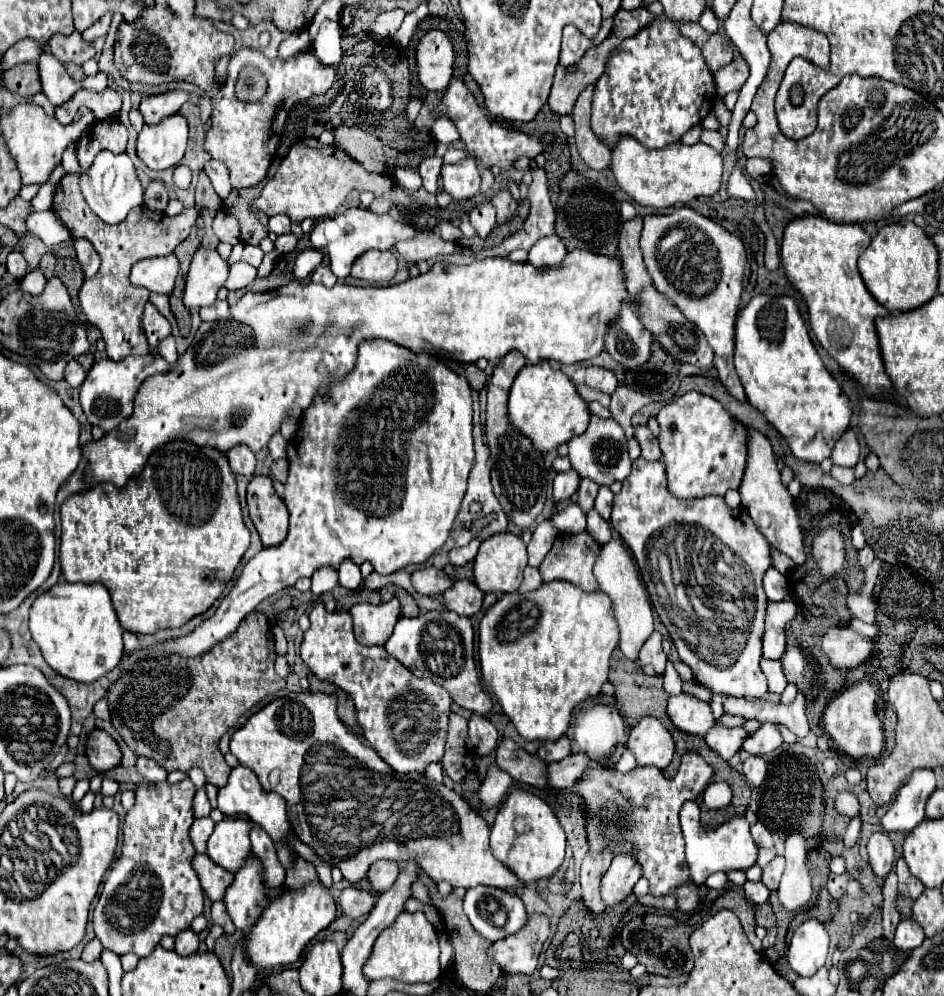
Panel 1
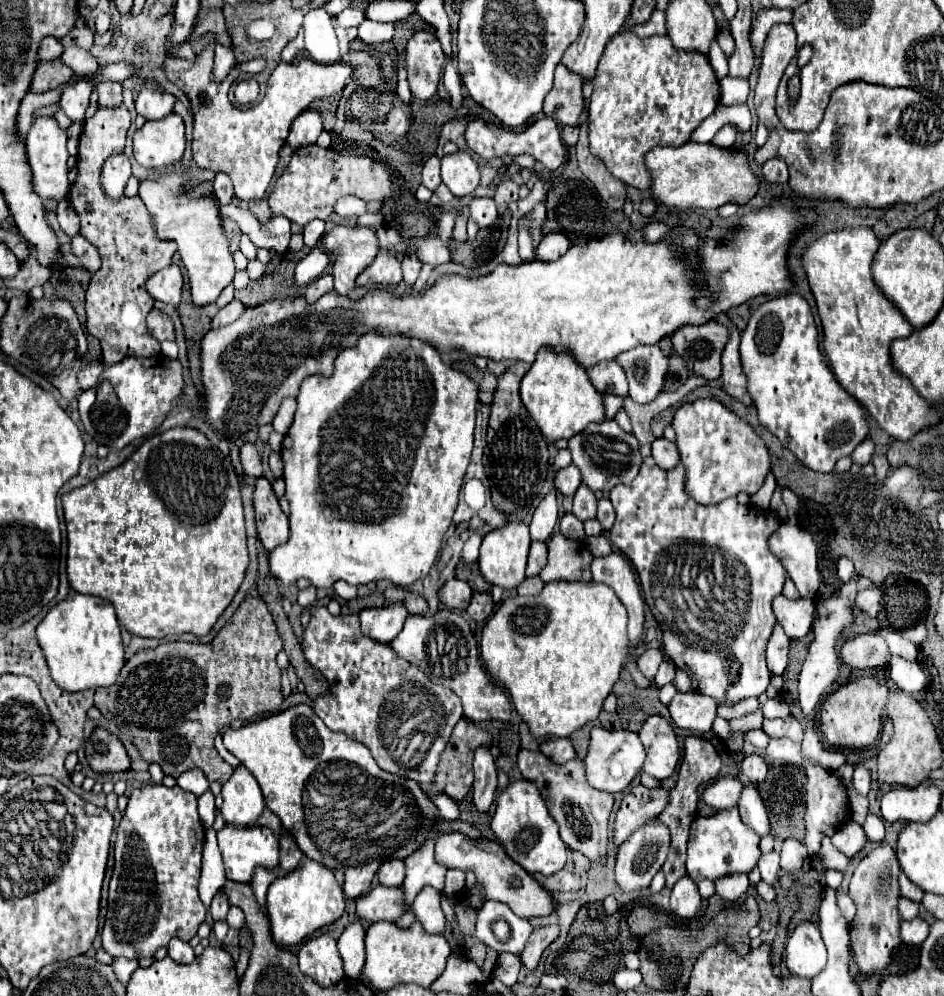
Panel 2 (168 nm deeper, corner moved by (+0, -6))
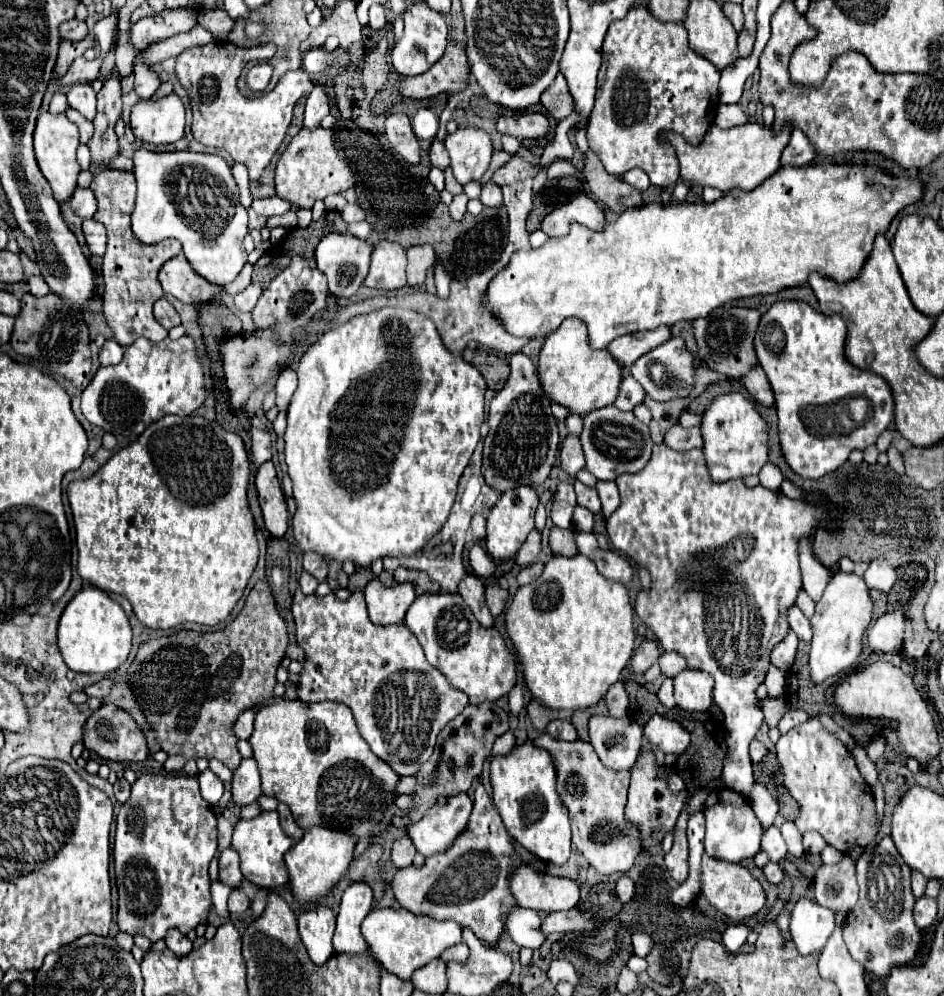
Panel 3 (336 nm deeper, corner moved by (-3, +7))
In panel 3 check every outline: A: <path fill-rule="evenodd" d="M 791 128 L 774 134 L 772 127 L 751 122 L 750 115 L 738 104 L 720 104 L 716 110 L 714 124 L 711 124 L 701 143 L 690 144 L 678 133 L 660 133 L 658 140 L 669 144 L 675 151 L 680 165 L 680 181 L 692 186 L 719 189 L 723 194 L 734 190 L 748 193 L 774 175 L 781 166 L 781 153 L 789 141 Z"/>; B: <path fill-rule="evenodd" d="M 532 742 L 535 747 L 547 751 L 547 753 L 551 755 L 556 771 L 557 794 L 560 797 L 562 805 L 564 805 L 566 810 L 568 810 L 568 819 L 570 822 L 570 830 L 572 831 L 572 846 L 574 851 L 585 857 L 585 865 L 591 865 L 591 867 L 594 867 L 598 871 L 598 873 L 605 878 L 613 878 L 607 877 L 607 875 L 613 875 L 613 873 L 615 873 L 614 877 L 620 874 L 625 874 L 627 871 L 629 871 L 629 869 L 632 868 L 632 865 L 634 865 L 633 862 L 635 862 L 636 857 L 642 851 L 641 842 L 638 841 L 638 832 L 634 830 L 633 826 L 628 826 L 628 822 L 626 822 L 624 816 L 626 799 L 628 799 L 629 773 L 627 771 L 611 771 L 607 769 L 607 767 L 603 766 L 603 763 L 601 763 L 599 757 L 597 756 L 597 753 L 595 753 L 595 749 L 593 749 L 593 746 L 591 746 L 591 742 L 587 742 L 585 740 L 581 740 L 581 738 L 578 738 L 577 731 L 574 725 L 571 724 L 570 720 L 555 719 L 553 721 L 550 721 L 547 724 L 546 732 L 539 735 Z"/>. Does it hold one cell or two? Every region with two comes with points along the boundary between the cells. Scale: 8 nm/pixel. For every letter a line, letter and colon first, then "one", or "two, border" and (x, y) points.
A: two, border (749, 121), (729, 127), (714, 124)
B: two, border (546, 731), (554, 739), (565, 741), (577, 739)

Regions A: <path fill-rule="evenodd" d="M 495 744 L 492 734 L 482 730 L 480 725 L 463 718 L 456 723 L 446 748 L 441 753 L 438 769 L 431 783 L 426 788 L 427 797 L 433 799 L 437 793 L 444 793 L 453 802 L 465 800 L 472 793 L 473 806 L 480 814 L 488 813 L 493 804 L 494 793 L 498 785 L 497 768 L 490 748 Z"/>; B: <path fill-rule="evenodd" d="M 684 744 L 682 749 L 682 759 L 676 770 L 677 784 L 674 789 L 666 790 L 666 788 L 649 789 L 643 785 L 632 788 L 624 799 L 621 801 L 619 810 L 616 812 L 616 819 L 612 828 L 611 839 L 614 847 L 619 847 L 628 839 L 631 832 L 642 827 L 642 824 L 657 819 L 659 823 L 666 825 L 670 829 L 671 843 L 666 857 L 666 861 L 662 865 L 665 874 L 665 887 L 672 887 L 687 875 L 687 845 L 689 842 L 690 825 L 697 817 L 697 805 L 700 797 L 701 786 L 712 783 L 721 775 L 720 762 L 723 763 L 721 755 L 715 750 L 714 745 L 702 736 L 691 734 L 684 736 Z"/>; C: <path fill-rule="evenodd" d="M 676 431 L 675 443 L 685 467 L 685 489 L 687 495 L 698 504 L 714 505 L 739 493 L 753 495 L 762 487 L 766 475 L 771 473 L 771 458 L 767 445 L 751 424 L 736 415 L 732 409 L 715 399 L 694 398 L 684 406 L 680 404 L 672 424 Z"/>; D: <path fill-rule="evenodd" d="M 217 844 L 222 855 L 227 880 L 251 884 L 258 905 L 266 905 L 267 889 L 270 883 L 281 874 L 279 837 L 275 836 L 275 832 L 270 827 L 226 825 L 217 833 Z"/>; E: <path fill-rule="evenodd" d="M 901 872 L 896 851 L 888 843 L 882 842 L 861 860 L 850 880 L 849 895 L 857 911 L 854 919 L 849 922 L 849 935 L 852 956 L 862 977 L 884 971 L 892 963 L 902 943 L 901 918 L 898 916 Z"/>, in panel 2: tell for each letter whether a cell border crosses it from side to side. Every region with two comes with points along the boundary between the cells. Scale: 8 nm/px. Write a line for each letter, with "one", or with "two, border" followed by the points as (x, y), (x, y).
A: two, border (490, 747), (481, 744), (473, 753), (471, 791)
B: two, border (669, 791), (667, 804), (657, 818)
C: one
D: two, border (278, 869), (268, 870), (260, 866), (253, 873), (253, 877), (250, 880), (251, 883)
E: one

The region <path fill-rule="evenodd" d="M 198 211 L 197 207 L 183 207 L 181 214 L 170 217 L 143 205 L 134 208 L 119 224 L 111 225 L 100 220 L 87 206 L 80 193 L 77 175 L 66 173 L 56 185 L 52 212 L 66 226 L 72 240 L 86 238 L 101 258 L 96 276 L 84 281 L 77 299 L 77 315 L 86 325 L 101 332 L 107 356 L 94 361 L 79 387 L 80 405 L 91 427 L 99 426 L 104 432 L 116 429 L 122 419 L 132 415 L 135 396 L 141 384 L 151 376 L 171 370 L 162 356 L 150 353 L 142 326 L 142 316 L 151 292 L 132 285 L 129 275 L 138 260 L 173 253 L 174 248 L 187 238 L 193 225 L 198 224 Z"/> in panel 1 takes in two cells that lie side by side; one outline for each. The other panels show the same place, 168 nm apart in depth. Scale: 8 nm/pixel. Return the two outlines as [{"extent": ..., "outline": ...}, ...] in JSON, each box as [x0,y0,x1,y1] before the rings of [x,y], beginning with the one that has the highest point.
[{"extent":[52,174,198,361],"outline":[[[67,174],[60,179],[52,200],[52,212],[66,226],[71,239],[86,238],[94,245],[101,258],[100,268],[94,278],[84,281],[79,290],[79,318],[101,332],[105,354],[110,360],[120,361],[127,356],[143,356],[150,353],[142,326],[149,290],[131,284],[129,275],[133,264],[143,258],[164,257],[187,238],[193,225],[198,224],[197,207],[184,208],[181,214],[170,217],[164,212],[152,211],[146,205],[138,206],[128,213],[119,224],[106,224],[87,206],[80,193],[77,175]]]},{"extent":[79,353,170,432],"outline":[[[153,353],[143,356],[130,355],[120,361],[110,360],[108,357],[94,361],[79,387],[80,405],[88,423],[91,427],[99,426],[104,432],[116,429],[122,419],[132,415],[135,396],[141,384],[149,377],[169,370],[170,364],[159,354]]]}]

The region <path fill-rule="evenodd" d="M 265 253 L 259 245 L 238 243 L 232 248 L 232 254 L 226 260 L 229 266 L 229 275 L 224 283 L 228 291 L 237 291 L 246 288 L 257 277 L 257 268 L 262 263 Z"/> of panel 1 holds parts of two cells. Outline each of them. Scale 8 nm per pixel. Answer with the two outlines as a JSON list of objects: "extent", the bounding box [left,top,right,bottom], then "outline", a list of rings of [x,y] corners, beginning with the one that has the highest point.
[{"extent":[226,243,265,268],"outline":[[[238,243],[232,248],[232,254],[230,254],[230,257],[226,260],[226,262],[228,266],[232,266],[232,264],[235,264],[236,262],[244,261],[258,268],[260,263],[262,263],[264,256],[265,253],[262,252],[259,245]]]},{"extent":[224,262,257,291],"outline":[[[236,262],[229,266],[229,275],[224,283],[224,287],[228,291],[237,291],[240,288],[246,288],[248,284],[251,284],[254,279],[257,277],[257,268],[248,264],[248,262]]]}]

